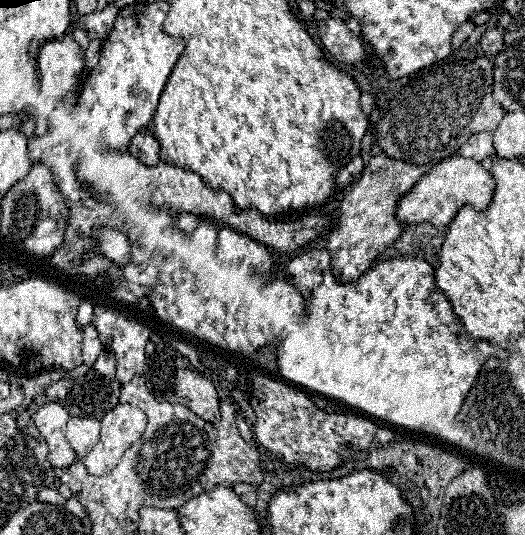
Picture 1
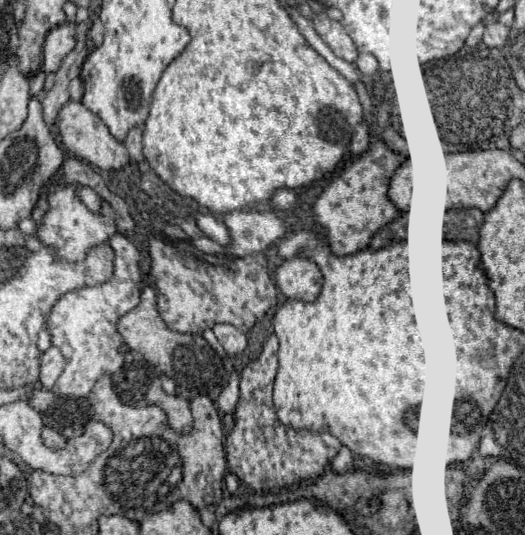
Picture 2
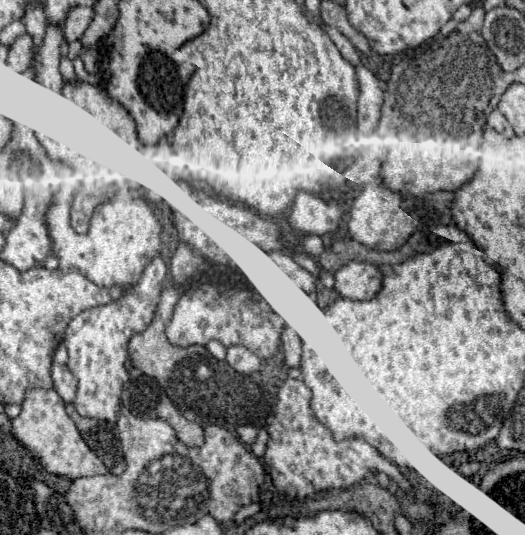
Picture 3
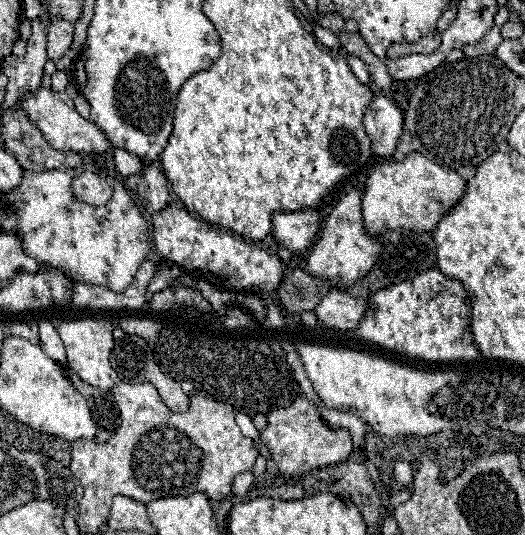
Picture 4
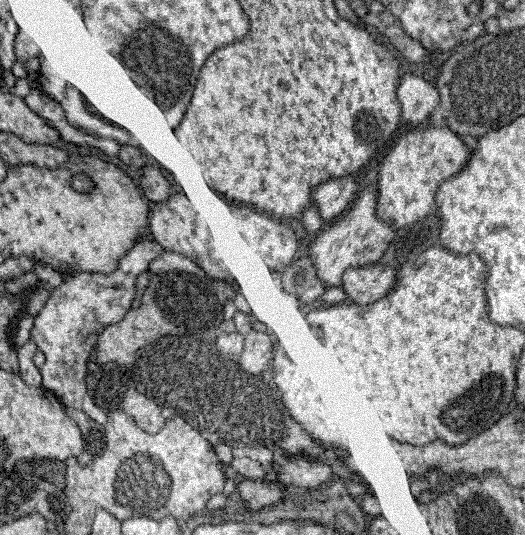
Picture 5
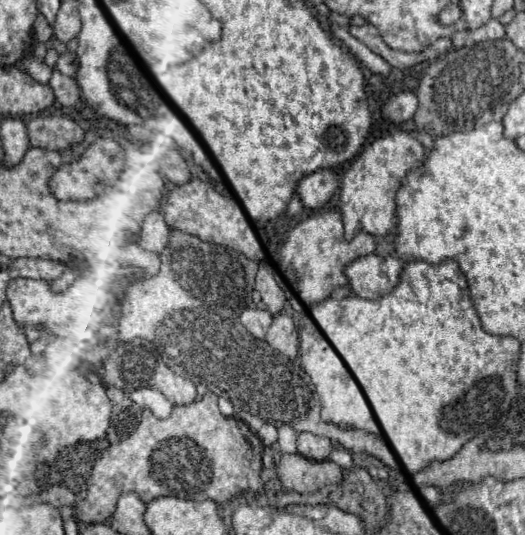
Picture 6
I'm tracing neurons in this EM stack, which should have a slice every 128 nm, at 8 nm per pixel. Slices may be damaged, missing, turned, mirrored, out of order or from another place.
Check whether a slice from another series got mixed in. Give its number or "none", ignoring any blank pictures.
none

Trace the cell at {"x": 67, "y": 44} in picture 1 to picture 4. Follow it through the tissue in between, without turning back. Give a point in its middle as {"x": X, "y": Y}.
{"x": 60, "y": 34}

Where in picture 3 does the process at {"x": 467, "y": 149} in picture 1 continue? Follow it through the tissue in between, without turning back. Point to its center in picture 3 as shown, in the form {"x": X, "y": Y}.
{"x": 497, "y": 121}

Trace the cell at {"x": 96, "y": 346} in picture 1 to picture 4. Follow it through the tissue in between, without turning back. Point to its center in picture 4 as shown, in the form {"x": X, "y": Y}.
{"x": 51, "y": 342}

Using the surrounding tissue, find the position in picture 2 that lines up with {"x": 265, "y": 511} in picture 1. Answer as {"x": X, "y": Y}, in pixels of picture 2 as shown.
{"x": 222, "y": 527}

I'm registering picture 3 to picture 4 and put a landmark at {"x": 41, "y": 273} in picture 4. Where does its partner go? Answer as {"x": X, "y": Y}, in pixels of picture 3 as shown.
{"x": 53, "y": 272}

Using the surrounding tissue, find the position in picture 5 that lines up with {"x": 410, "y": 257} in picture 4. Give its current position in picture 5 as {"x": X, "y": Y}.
{"x": 428, "y": 231}

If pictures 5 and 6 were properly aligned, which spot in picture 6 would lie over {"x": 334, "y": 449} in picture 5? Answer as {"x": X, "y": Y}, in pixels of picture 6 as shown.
{"x": 361, "y": 426}

